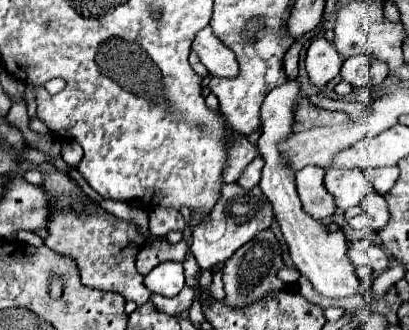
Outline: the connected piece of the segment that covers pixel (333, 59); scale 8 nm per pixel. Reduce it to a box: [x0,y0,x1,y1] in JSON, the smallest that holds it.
[305,38,343,88]

